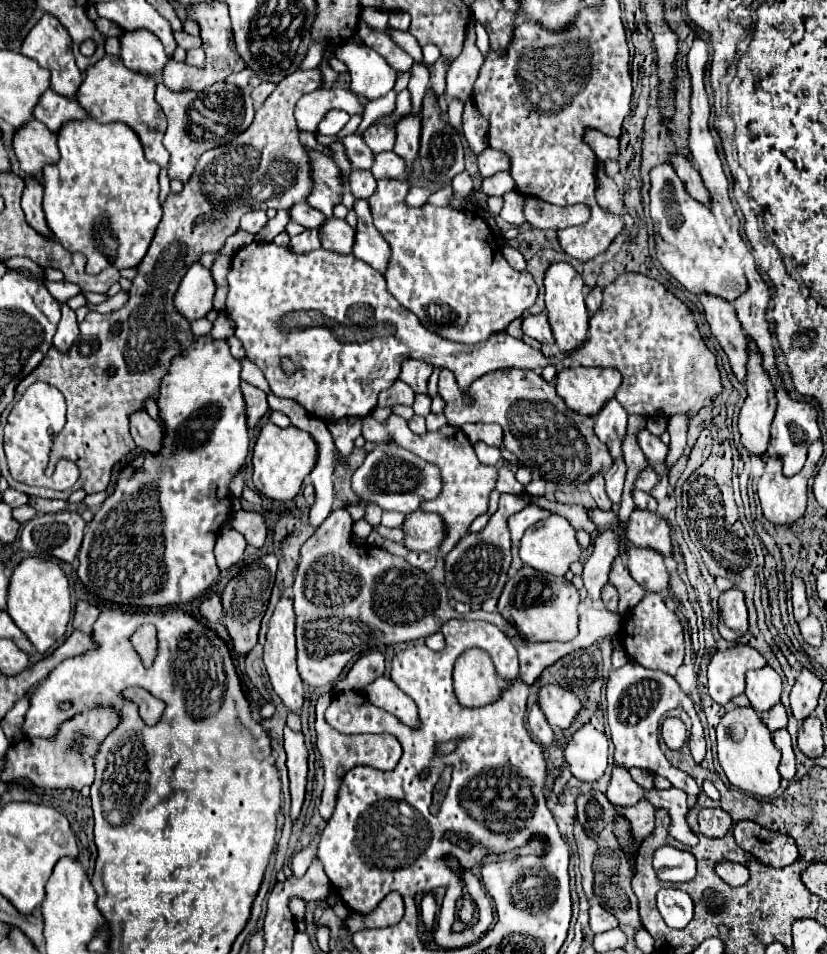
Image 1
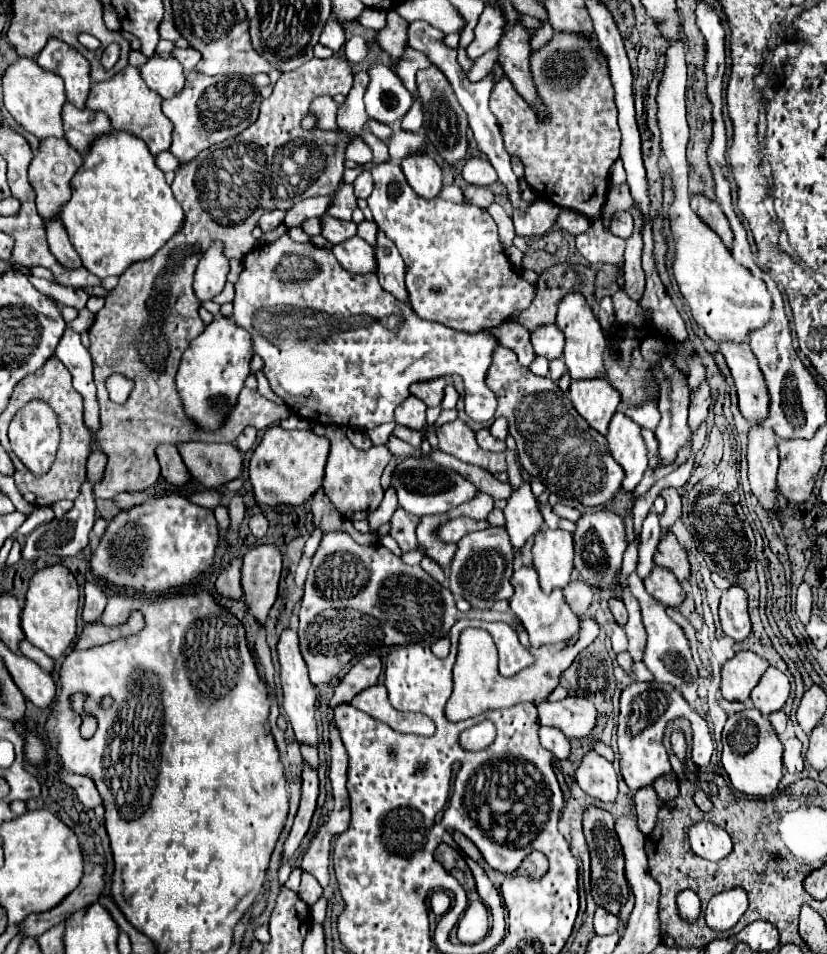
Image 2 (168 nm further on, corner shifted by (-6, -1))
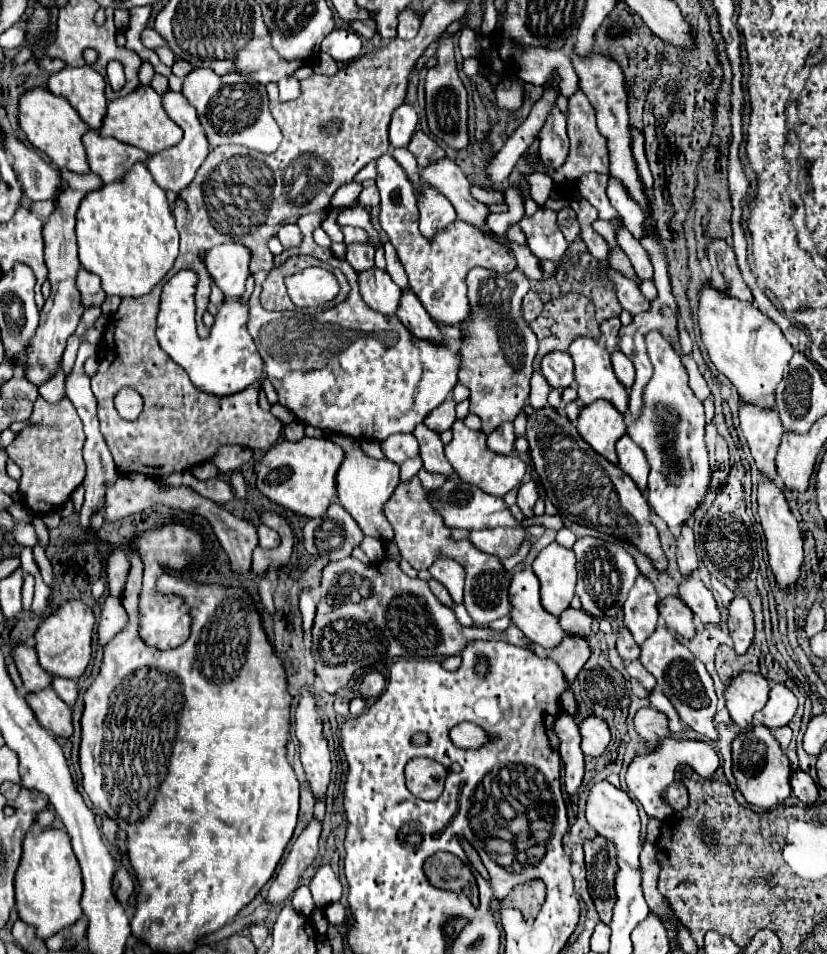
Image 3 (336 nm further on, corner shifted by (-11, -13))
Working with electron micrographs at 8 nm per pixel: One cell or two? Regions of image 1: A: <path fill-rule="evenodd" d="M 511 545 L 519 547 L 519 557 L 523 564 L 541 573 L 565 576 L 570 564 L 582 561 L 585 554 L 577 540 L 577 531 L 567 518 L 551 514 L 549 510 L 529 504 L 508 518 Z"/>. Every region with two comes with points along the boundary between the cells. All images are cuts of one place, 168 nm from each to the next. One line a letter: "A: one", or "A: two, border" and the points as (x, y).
A: two, border (551, 515), (540, 519), (528, 527), (521, 535), (519, 546)

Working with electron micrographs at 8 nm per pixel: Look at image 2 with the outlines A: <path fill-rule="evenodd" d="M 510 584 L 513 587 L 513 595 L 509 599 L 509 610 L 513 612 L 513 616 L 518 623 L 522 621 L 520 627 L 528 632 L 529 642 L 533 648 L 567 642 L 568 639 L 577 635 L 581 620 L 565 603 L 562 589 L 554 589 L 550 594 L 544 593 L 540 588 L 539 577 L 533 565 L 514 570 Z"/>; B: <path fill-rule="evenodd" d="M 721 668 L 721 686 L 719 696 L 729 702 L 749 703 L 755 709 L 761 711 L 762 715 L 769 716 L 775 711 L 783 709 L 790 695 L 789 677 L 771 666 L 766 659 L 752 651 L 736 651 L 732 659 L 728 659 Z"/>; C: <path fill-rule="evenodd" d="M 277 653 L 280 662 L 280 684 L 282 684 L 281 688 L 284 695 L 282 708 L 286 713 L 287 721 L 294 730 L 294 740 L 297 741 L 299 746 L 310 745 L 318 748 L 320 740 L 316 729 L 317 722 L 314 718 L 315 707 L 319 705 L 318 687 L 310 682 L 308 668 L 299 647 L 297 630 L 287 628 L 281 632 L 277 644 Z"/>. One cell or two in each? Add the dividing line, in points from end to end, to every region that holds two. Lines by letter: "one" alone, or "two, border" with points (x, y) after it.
A: one
B: two, border (770, 665), (749, 694), (749, 703)
C: one

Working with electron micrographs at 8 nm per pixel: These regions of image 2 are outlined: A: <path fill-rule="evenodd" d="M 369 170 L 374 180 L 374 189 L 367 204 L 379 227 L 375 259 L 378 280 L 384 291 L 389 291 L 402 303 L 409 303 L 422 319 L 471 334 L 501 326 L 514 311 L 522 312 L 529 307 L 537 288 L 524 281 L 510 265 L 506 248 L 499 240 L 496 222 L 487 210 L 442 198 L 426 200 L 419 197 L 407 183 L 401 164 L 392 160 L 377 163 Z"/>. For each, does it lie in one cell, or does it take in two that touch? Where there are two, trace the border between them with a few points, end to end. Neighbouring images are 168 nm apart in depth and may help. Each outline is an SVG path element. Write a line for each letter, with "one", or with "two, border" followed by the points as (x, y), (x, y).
A: two, border (379, 230), (393, 242), (404, 263), (404, 283), (409, 302)

